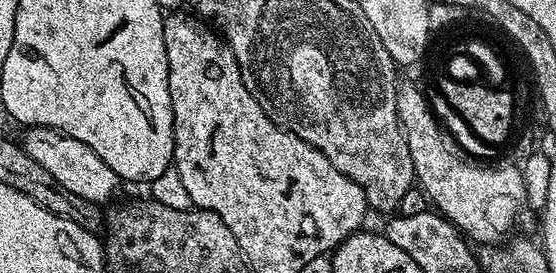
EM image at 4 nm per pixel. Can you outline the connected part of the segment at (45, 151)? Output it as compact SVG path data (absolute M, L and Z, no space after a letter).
M25 128L23 134L25 137L20 137L19 143L26 154L35 158L35 162L39 162L39 166L51 173L65 189L79 194L79 198L87 198L87 202L102 206L110 203L108 200L116 194L119 181L115 170L111 170L91 146L83 146L79 138L65 136L55 128Z

